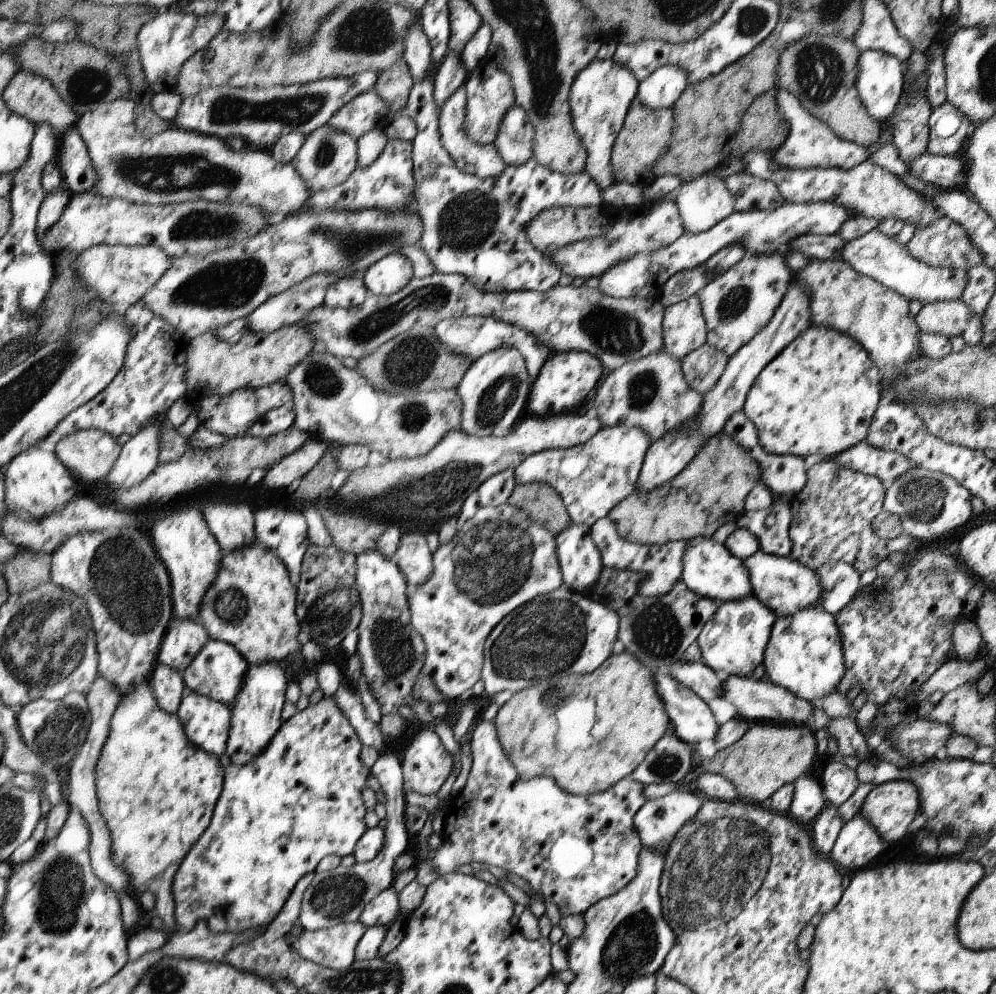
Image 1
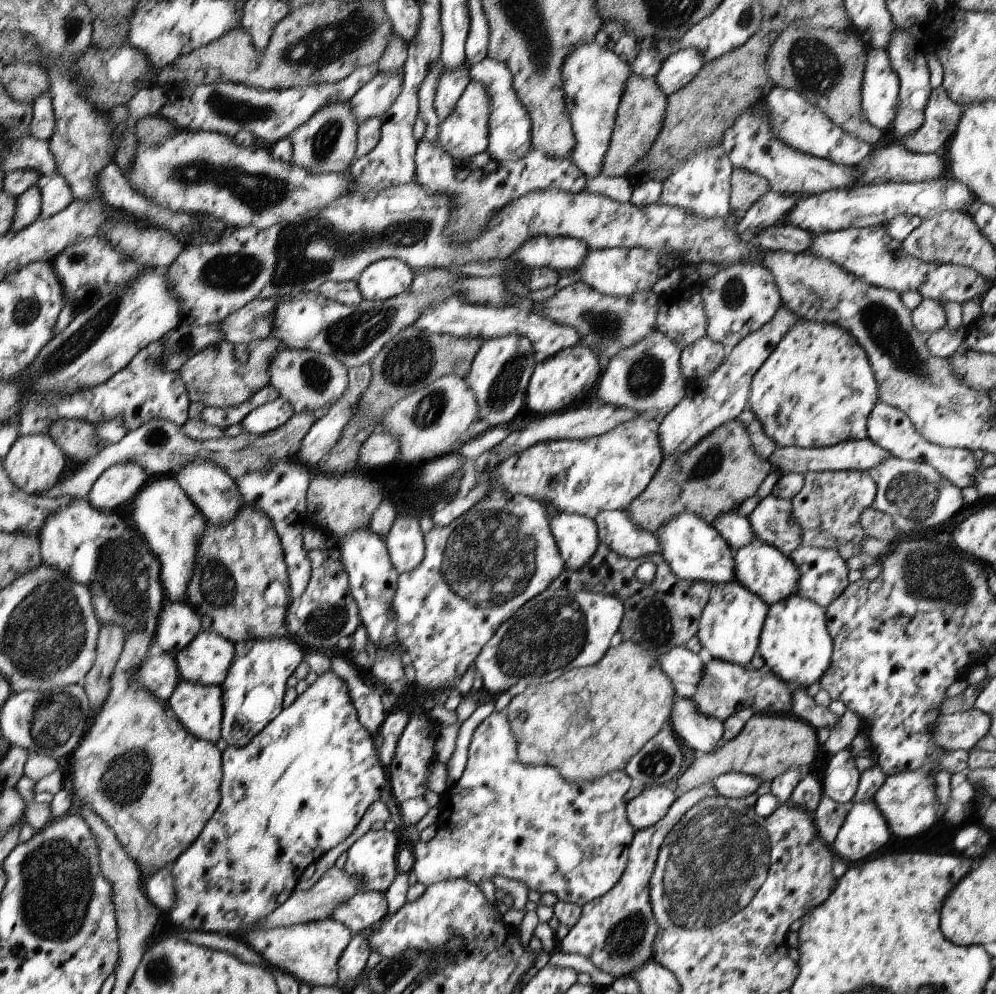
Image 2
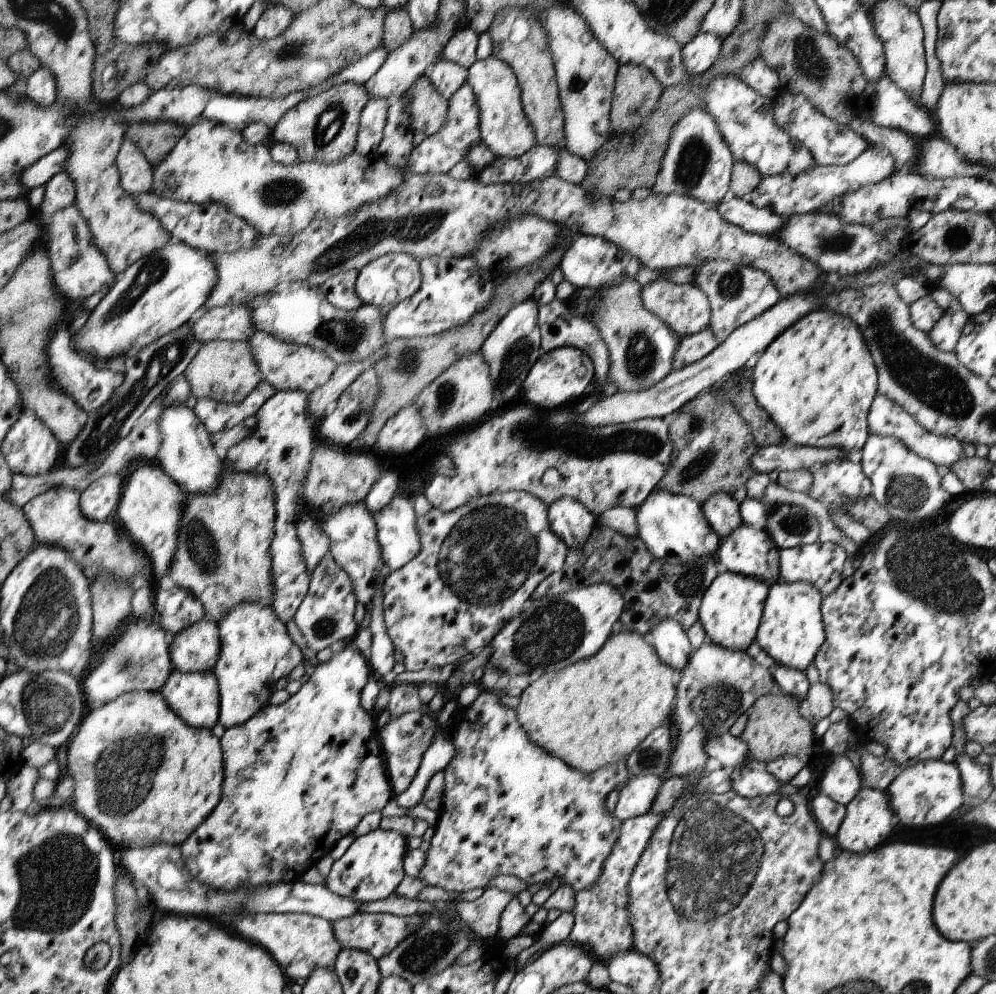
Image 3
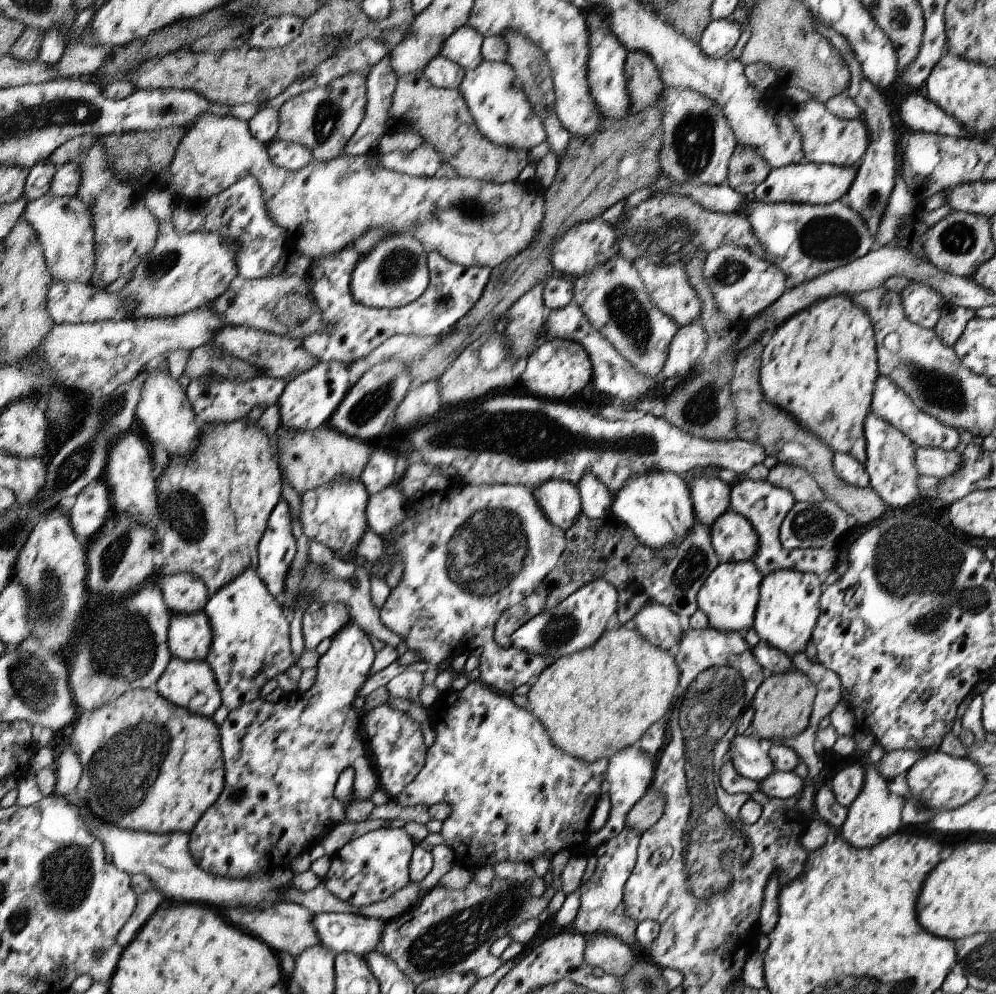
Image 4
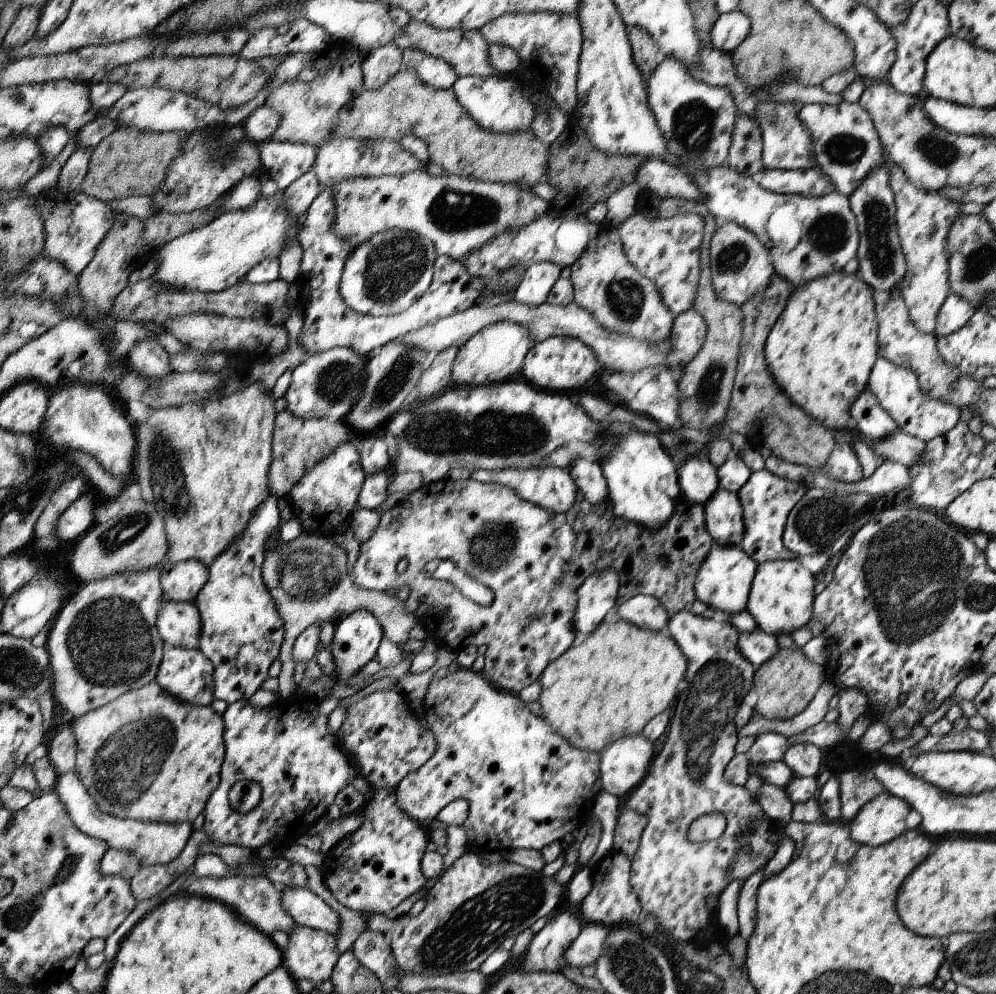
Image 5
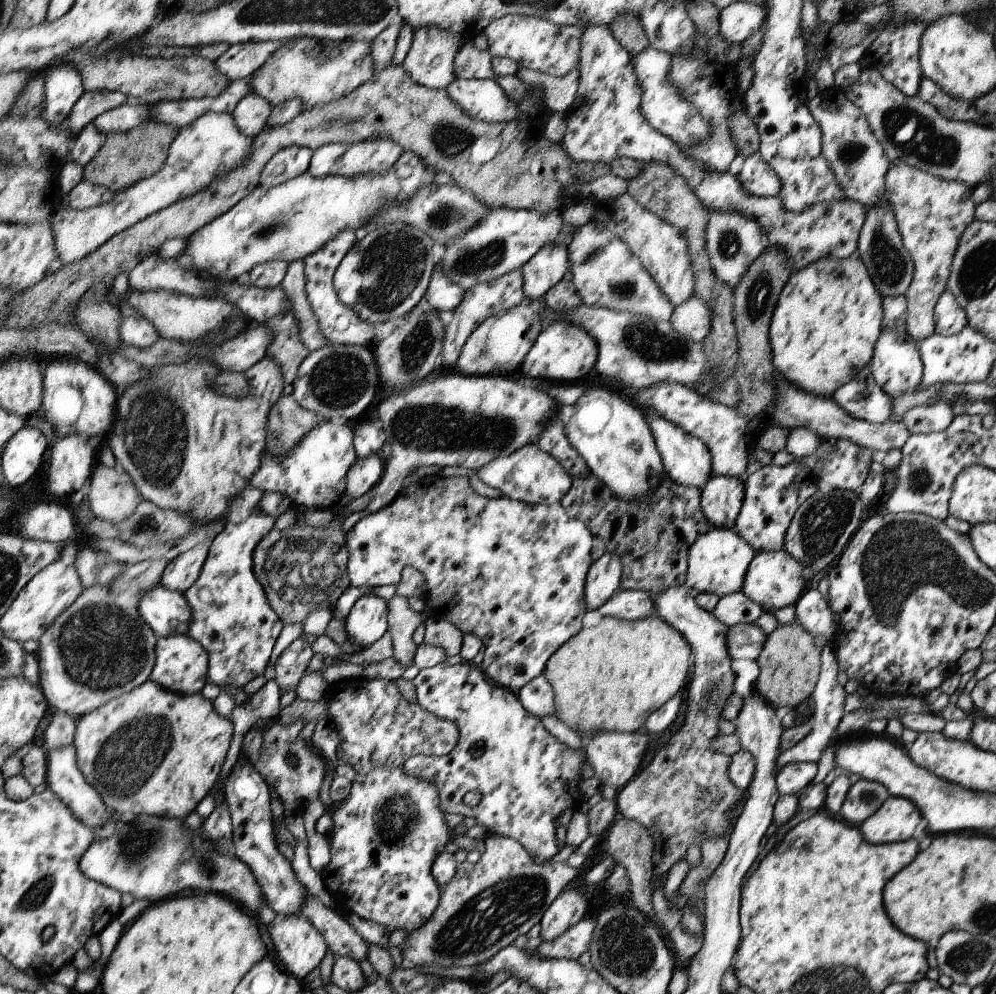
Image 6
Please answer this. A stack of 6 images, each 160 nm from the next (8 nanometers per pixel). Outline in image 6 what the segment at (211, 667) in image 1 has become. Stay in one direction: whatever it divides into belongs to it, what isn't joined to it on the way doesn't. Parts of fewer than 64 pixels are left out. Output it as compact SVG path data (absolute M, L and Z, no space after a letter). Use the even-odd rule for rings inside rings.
M161 584L152 587L141 595L139 611L143 619L152 627L157 637L173 637L187 634L191 626L192 611L186 595L168 590Z

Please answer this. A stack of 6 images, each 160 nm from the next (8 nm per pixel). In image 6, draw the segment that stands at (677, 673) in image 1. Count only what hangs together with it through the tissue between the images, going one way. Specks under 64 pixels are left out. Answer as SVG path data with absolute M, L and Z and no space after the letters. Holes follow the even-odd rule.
M620 590L606 605L596 609L598 618L616 617L637 621L653 617L655 612L654 598L650 593L637 590Z

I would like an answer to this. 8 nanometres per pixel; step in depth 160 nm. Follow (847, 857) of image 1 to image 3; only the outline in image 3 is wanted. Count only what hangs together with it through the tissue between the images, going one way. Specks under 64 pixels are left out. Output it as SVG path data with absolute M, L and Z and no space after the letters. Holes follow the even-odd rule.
M862 787L854 800L845 806L845 817L835 836L839 851L862 854L862 852L878 849L886 843L886 840L889 840L894 813L890 796L885 791Z

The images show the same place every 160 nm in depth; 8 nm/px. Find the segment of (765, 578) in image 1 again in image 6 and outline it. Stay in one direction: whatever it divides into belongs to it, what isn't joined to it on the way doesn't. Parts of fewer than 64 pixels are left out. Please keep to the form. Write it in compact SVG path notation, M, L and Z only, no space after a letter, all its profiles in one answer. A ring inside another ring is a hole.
M712 474L702 488L703 513L712 527L732 528L746 500L744 480Z

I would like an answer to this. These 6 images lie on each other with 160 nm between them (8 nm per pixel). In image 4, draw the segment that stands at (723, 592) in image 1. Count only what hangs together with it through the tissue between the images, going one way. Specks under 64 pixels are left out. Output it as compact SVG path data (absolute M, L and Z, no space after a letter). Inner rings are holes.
M650 471L643 475L631 478L622 490L612 498L610 516L620 518L624 524L628 524L632 530L636 530L636 538L644 542L644 546L652 548L664 548L677 545L684 537L687 537L696 522L694 503L691 499L691 489L685 482L685 476L672 471Z

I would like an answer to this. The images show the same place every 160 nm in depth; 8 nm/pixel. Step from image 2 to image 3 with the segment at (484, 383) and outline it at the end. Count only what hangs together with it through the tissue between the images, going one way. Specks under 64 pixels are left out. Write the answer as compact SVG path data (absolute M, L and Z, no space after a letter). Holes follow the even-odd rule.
M530 298L512 308L484 341L479 352L490 367L494 406L510 402L521 392L520 388L525 384L524 380L527 380L532 366L542 356L541 340L538 304L534 298Z

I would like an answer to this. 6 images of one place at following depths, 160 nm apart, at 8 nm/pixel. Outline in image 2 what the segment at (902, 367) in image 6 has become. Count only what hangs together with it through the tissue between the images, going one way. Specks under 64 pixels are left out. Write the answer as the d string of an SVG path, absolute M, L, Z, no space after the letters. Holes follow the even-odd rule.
M878 402L867 419L867 438L873 444L890 452L891 455L897 458L930 464L943 478L955 483L956 486L960 486L960 489L975 486L974 476L978 472L980 464L974 459L972 451L959 447L942 447L928 442L916 431L911 419L898 407Z

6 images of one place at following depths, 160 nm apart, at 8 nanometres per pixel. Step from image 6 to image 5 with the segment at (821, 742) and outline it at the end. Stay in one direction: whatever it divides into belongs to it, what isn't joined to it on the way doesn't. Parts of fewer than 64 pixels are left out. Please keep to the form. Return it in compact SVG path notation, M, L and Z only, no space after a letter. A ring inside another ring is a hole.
M812 743L792 744L784 761L796 777L819 777L818 770L824 762L820 749Z

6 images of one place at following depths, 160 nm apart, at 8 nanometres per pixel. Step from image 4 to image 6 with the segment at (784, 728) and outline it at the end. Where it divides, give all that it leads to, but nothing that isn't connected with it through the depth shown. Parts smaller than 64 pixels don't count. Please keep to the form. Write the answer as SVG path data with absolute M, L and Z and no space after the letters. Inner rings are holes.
M795 620L791 626L778 625L772 634L767 635L762 652L757 658L760 673L755 682L755 692L774 710L782 706L796 709L808 702L819 682L822 652L814 646L810 633Z

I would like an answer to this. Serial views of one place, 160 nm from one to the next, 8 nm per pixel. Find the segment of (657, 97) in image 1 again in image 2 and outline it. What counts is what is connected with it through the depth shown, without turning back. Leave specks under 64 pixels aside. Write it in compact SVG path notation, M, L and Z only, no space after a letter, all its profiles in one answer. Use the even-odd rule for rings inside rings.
M688 46L666 59L654 79L659 83L660 90L670 96L698 76L704 65L704 54Z

